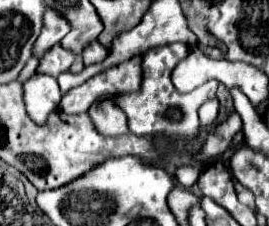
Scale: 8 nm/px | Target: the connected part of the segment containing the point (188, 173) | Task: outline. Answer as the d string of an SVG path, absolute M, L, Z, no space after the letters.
M181 166L176 171L176 179L185 188L192 187L197 182L200 171L196 167Z

